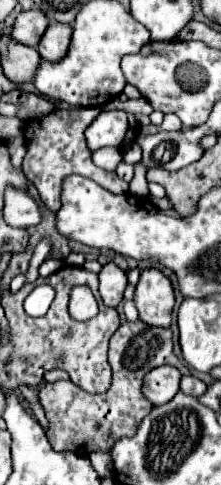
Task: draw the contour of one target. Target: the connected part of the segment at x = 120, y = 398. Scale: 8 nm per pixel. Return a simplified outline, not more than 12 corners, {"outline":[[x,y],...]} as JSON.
{"outline":[[124,322],[112,386],[70,380],[38,394],[54,450],[88,456],[134,436],[152,404],[144,376],[170,364],[172,332]]}

